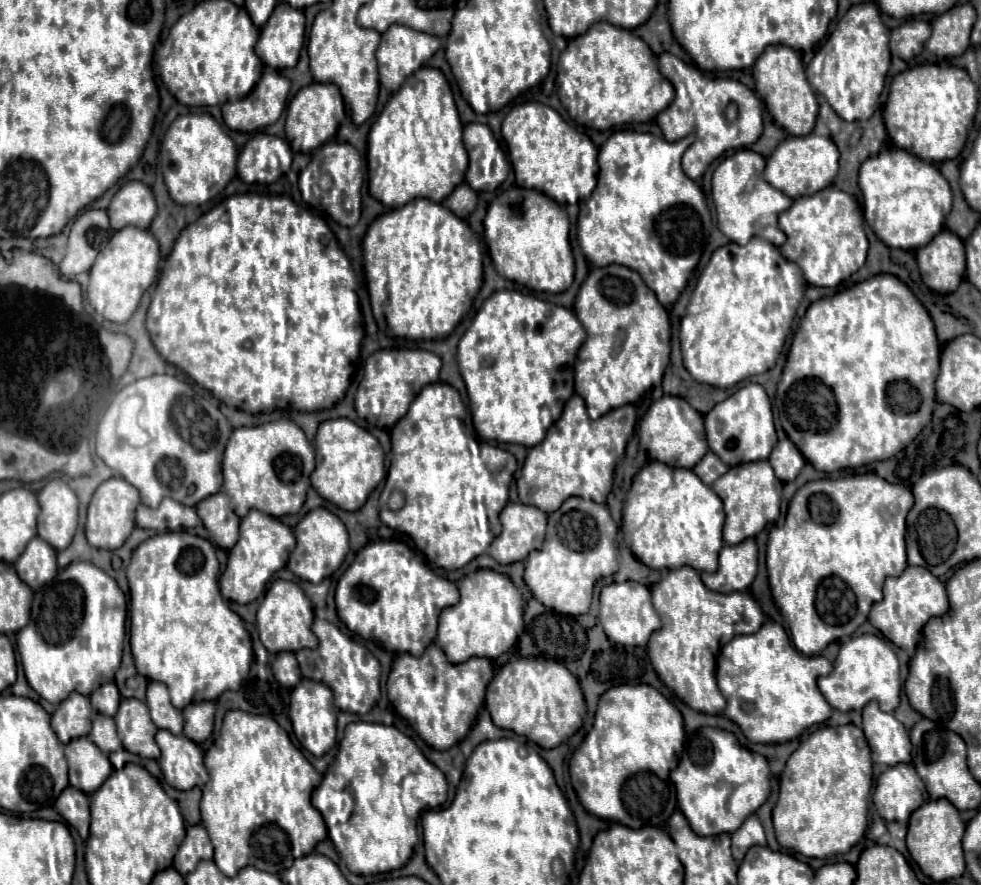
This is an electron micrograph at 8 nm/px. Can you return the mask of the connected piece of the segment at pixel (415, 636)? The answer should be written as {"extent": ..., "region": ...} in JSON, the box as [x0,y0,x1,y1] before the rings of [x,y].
{"extent":[336,540,458,656],"region":[[[375,540],[366,544],[342,574],[336,586],[336,610],[346,628],[364,640],[376,640],[390,652],[420,656],[428,644],[436,638],[438,614],[444,606],[454,606],[458,602],[458,588],[450,580],[438,576],[430,566],[416,556],[404,542]]]}

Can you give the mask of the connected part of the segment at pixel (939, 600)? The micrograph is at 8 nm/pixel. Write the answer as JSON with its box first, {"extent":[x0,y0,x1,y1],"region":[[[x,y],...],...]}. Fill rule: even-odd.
{"extent":[868,566,948,656],"region":[[[908,566],[898,578],[886,578],[884,584],[884,600],[874,604],[868,620],[876,626],[890,642],[898,648],[908,650],[912,656],[916,646],[922,642],[922,628],[928,624],[932,616],[944,616],[948,612],[948,596],[944,584],[930,574],[930,570],[922,570],[916,566]]]}

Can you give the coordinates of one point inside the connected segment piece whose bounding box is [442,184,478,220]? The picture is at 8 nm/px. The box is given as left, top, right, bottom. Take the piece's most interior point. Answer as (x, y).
(463, 201)

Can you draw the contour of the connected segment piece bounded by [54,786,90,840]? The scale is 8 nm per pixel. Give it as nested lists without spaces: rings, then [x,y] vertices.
[[[68,786],[60,794],[60,798],[54,804],[54,808],[72,828],[78,830],[82,840],[88,838],[88,832],[90,832],[90,810],[88,810],[88,796],[86,794],[82,794],[80,790],[74,790],[72,786]]]

